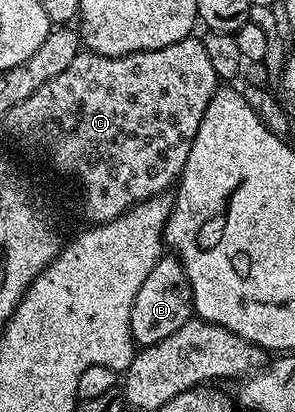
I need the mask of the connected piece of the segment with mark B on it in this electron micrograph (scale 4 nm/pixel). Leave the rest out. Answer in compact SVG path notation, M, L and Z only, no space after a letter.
M162 256L150 276L146 276L142 288L138 288L138 296L134 296L134 308L130 312L133 343L140 348L158 344L166 336L174 336L193 314L192 289L183 264L175 256Z

